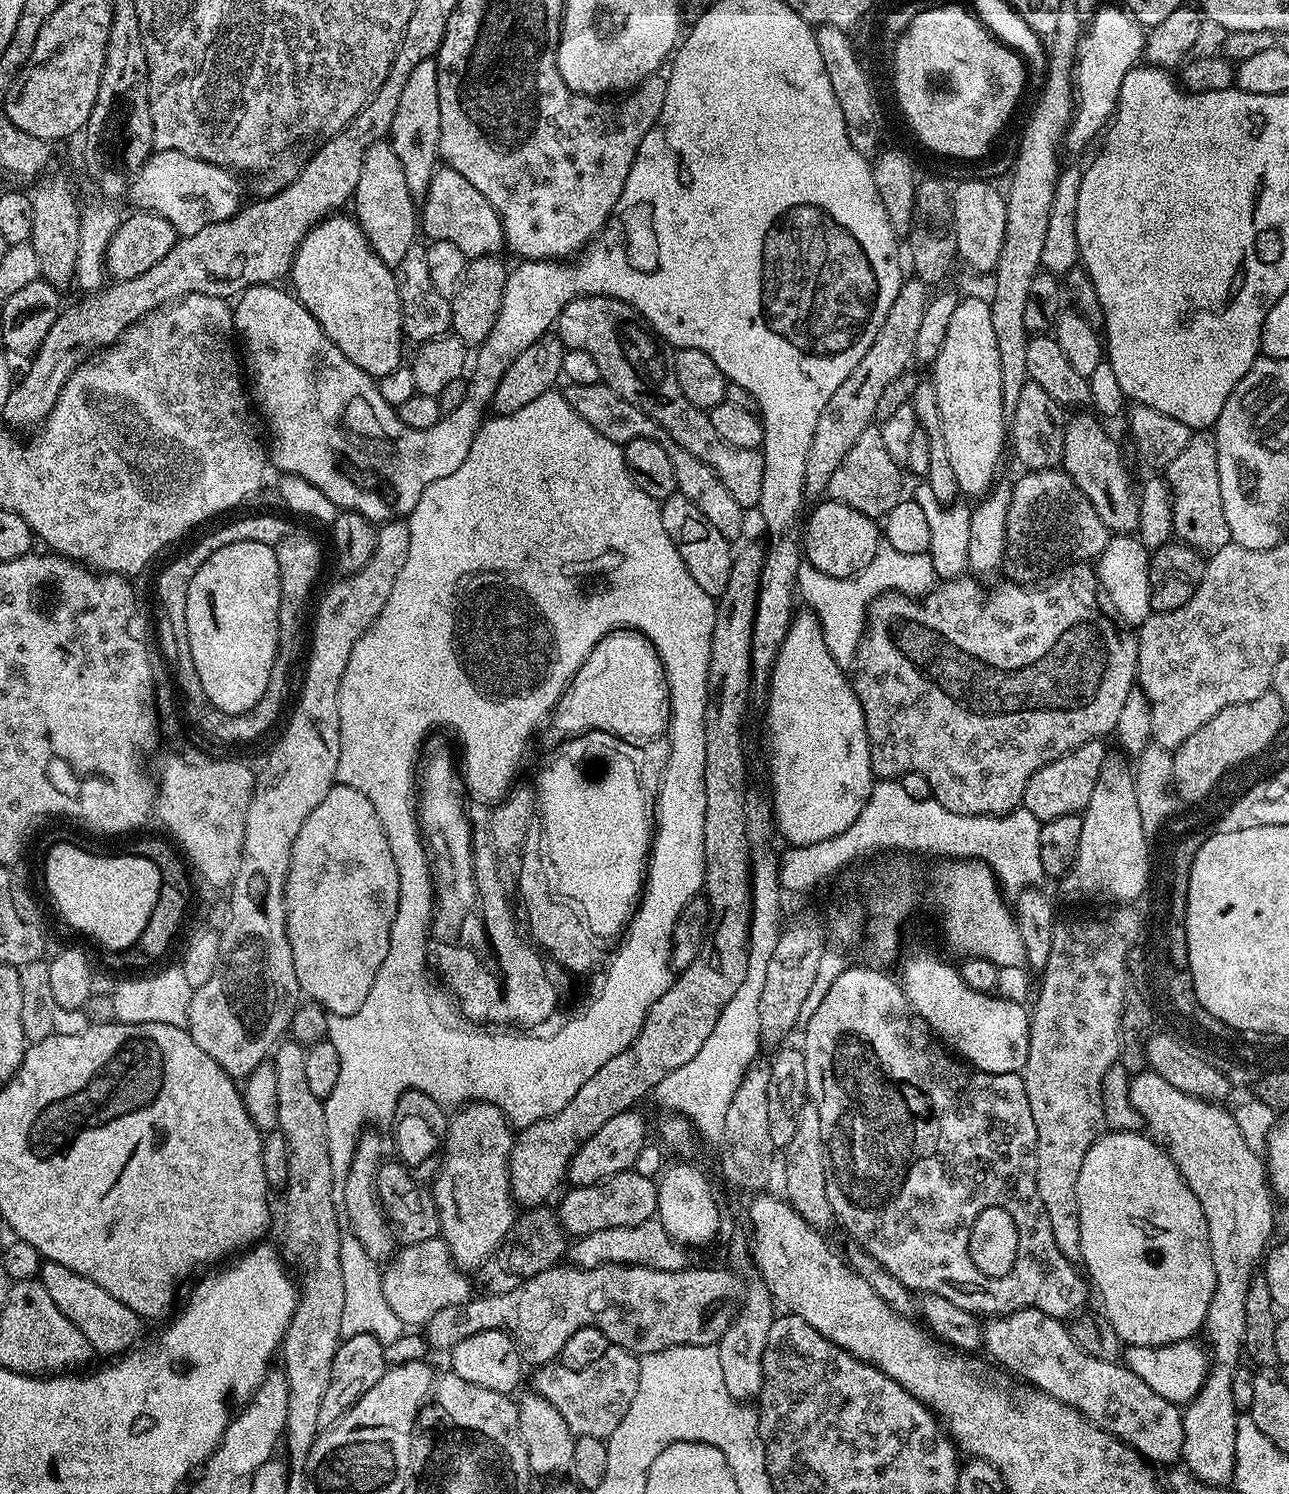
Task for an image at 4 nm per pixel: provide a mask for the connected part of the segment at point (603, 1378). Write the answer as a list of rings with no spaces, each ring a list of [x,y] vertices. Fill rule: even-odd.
[[[609,1346],[606,1354],[598,1358],[598,1362],[590,1362],[590,1366],[585,1366],[582,1370],[566,1370],[559,1362],[549,1362],[539,1365],[535,1369],[536,1388],[535,1395],[541,1396],[562,1418],[566,1418],[566,1424],[570,1426],[573,1436],[593,1436],[599,1440],[611,1436],[614,1430],[618,1430],[618,1422],[626,1418],[626,1410],[630,1410],[630,1402],[634,1402],[634,1394],[638,1394],[638,1378],[640,1377],[640,1357],[636,1353]]]

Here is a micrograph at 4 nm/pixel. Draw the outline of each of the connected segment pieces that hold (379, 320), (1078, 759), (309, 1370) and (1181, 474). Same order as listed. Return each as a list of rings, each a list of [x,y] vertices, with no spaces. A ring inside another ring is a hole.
[[[333,214],[325,216],[321,224],[315,224],[306,234],[304,241],[296,248],[296,257],[290,273],[291,291],[302,306],[316,319],[318,326],[346,354],[358,370],[368,376],[379,378],[390,374],[390,370],[401,367],[406,337],[402,326],[400,292],[396,288],[396,274],[389,265],[376,256],[376,251],[368,245],[366,234],[360,223],[351,215]]]
[[[1103,739],[1091,740],[1038,769],[1026,782],[1022,806],[1041,822],[1062,818],[1066,814],[1083,813],[1084,807],[1090,802],[1090,793],[1100,777],[1106,755],[1104,744]]]
[[[291,1038],[281,1039],[271,1053],[270,1063],[277,1072],[277,1129],[288,1147],[288,1205],[284,1208],[282,1259],[298,1281],[294,1318],[282,1345],[282,1371],[288,1379],[288,1409],[282,1444],[288,1447],[286,1463],[289,1469],[300,1474],[321,1431],[318,1410],[322,1406],[326,1386],[330,1386],[332,1359],[341,1341],[339,1331],[345,1301],[342,1269],[339,1266],[342,1216],[338,1211],[338,1185],[330,1170],[324,1102],[310,1091],[306,1079],[306,1050]]]
[[[1212,430],[1193,431],[1190,442],[1166,469],[1166,483],[1172,491],[1172,531],[1175,539],[1201,554],[1222,550],[1232,543],[1226,513],[1222,511],[1222,486],[1218,486],[1218,446]]]

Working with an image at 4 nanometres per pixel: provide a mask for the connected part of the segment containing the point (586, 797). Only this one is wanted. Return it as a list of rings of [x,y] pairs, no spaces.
[[[589,732],[574,736],[563,741],[560,748],[560,756],[550,761],[544,770],[537,774],[534,779],[537,801],[541,802],[544,810],[544,837],[548,836],[548,860],[552,860],[552,868],[548,868],[548,876],[552,876],[552,884],[568,896],[568,905],[585,916],[589,928],[593,932],[611,935],[614,938],[619,937],[632,923],[633,916],[636,915],[636,909],[640,906],[640,898],[646,883],[646,865],[650,860],[650,849],[654,839],[654,812],[648,809],[648,796],[644,793],[644,784],[642,780],[641,769],[632,772],[632,764],[620,756],[620,752],[612,752],[616,748],[616,736],[611,736],[605,732]]]

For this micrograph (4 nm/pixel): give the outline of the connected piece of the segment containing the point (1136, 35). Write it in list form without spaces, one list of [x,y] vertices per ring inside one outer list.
[[[1128,12],[1116,16],[1116,20],[1112,20],[1112,28],[1120,28],[1120,36],[1112,36],[1112,40],[1104,40],[1104,24],[1096,24],[1096,32],[1100,32],[1096,40],[1080,38],[1074,69],[1072,120],[1068,123],[1068,131],[1062,141],[1065,149],[1073,148],[1080,152],[1096,135],[1097,139],[1107,129],[1120,97],[1122,78],[1126,78],[1129,70],[1137,67],[1143,57],[1146,32]]]

